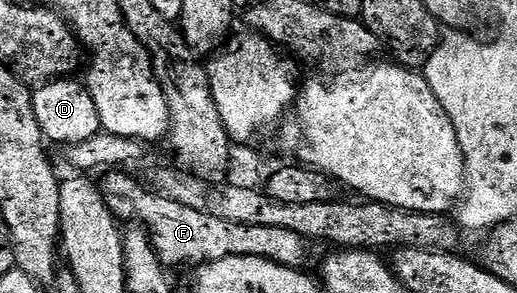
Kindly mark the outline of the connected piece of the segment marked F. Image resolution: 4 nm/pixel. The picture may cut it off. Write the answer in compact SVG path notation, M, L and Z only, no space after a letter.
M112 170L105 175L108 177L105 178L104 184L102 183L104 201L108 203L111 212L116 215L117 221L132 220L128 222L135 222L148 229L148 234L152 237L152 245L165 269L173 270L172 268L178 267L179 264L203 266L231 256L258 256L263 260L273 260L276 264L297 270L305 267L304 263L308 260L310 244L304 237L294 234L290 230L282 230L278 226L246 226L238 222L230 222L226 218L214 218L205 212L190 210L190 206L182 206L170 198L161 196L151 187L143 188L134 177L127 176L124 172L127 171Z

